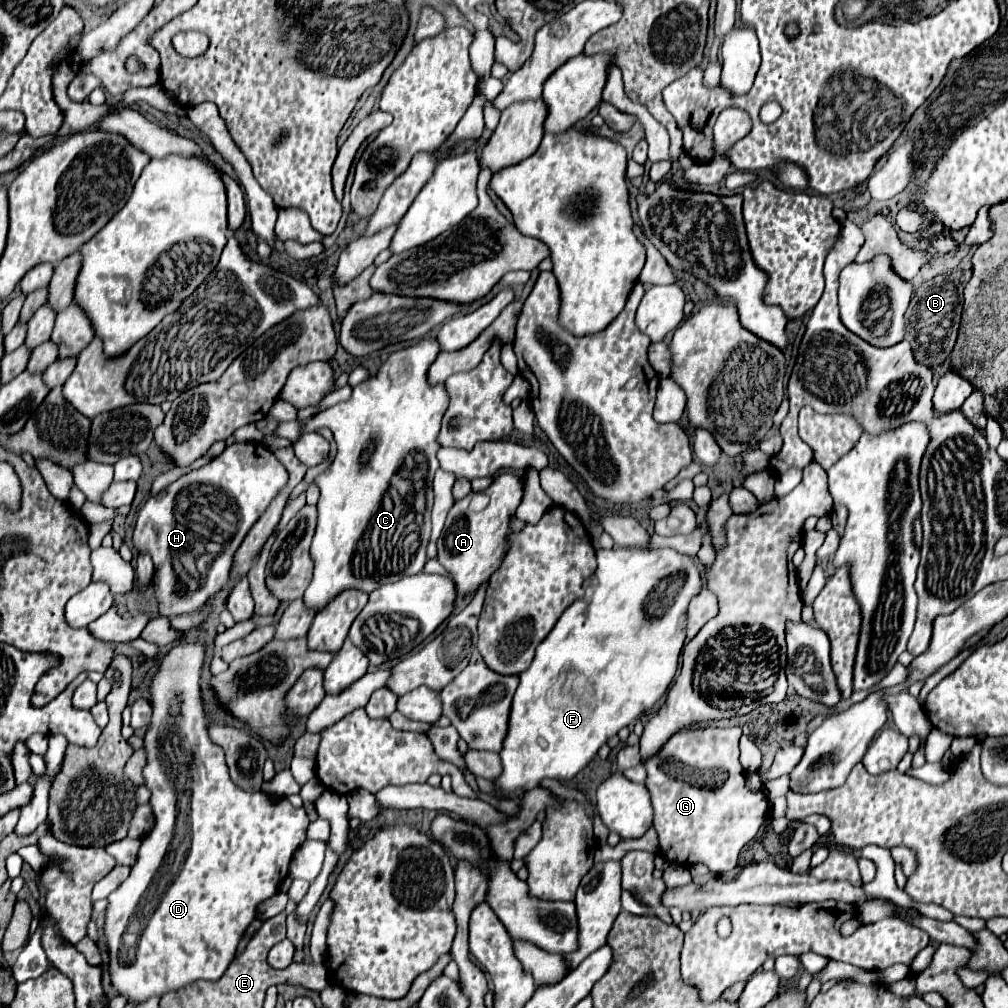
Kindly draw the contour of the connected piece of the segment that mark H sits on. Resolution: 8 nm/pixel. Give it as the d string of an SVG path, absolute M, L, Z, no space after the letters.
M233 443L225 447L219 457L211 459L199 469L185 473L141 507L133 531L133 547L139 553L149 553L155 563L152 585L159 601L159 613L163 617L197 613L213 595L223 589L223 585L229 581L233 553L239 549L247 531L255 525L255 521L285 485L287 469L283 469L283 463L263 443Z

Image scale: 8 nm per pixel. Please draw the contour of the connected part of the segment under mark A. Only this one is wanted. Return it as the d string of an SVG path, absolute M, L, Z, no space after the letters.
M503 473L495 477L491 487L487 489L489 505L479 513L469 513L467 505L471 501L471 495L467 495L461 501L455 501L451 507L443 533L437 541L437 561L447 569L449 577L455 583L457 597L465 597L469 593L475 593L483 583L489 581L491 573L497 571L501 565L503 551L507 549L505 537L511 531L509 529L509 517L515 513L517 505L523 497L523 483L513 473Z

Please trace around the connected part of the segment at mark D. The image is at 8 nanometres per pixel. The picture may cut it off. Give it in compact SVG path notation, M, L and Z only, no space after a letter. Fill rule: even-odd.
M201 641L175 643L167 651L167 655L163 655L161 665L155 671L155 675L151 677L151 685L149 685L153 715L151 715L151 723L149 723L145 739L143 739L145 741L143 749L147 753L147 765L143 767L143 777L145 777L147 789L151 791L149 805L151 805L153 815L155 815L155 825L143 837L137 861L131 865L129 877L107 897L107 911L105 911L105 925L103 925L105 945L109 949L111 985L117 991L117 995L121 995L121 997L127 999L127 1005L131 1005L131 1007L137 1007L137 1005L149 1001L151 997L163 997L169 991L179 991L179 989L183 989L187 985L193 985L195 981L201 981L201 979L217 981L227 971L227 967L231 965L243 933L247 931L249 923L257 915L257 907L263 901L267 901L269 897L273 897L273 895L279 893L279 885L281 885L283 877L287 877L287 873L289 873L289 863L293 859L293 853L307 839L309 819L307 819L307 813L305 813L303 807L297 809L285 797L283 799L275 799L275 797L271 797L271 795L267 795L263 791L247 793L245 789L239 789L231 781L231 775L229 775L229 769L227 769L227 763L225 763L225 757L223 757L223 749L211 741L209 731L207 731L207 713L203 709L203 695L201 695L201 683L199 683L201 671L203 671L203 663L205 663L205 645ZM131 929L141 929L141 931L137 935L133 935Z

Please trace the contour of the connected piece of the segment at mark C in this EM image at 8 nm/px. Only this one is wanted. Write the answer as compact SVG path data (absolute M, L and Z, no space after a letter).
M421 339L415 345L391 353L377 375L353 387L353 395L347 401L317 413L307 424L302 424L301 435L329 427L337 443L335 461L315 479L321 489L321 497L317 503L317 529L311 543L311 559L315 565L313 581L303 595L307 609L323 609L347 589L371 593L385 583L399 581L401 577L415 575L423 569L431 533L431 481L439 469L435 455L441 445L437 435L443 411L449 403L443 385L427 385L427 369L439 351L437 339Z

